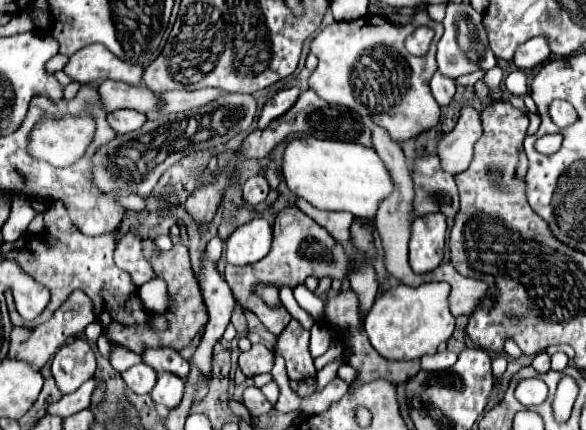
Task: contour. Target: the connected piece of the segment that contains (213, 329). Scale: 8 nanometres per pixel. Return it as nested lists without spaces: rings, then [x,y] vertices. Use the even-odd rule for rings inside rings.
[[[201,261],[201,263],[203,263],[203,271],[199,277],[199,289],[203,295],[203,303],[209,311],[209,321],[205,325],[205,333],[193,355],[193,361],[201,369],[201,373],[207,379],[211,379],[213,345],[223,337],[223,331],[229,325],[229,319],[231,319],[231,313],[233,313],[233,307],[237,305],[237,301],[229,289],[229,285],[217,271],[217,265],[207,263],[207,261]]]

